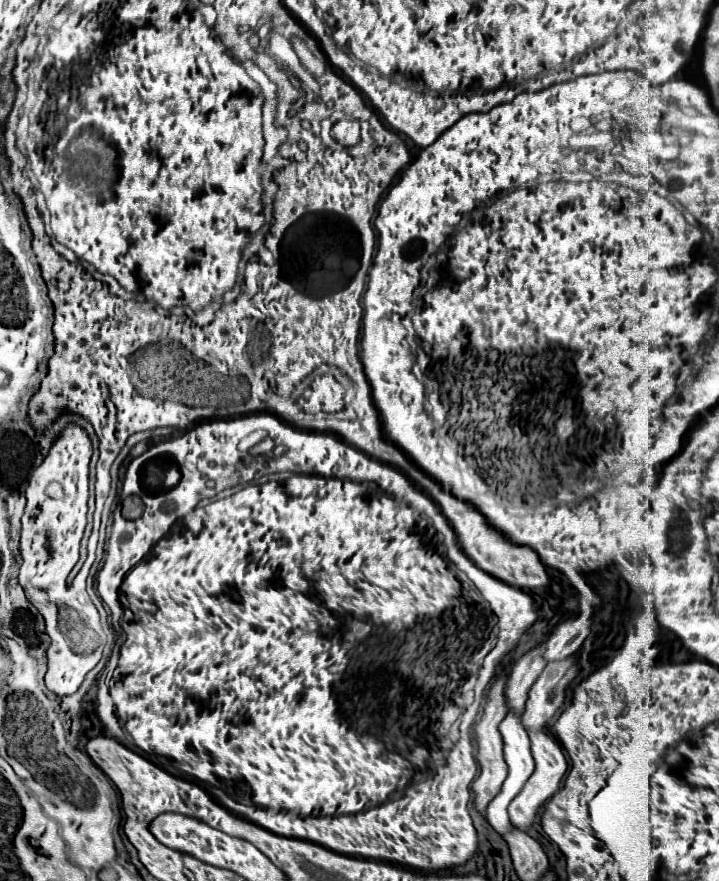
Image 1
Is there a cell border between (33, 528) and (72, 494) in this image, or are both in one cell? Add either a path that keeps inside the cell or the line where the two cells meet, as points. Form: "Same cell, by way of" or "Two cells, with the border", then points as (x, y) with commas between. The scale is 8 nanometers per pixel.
Same cell, by way of (35, 528)

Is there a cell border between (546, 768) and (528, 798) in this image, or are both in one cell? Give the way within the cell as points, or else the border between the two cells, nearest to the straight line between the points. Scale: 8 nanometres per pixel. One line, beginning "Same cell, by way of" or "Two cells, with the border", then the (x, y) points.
Same cell, by way of (545, 787)

